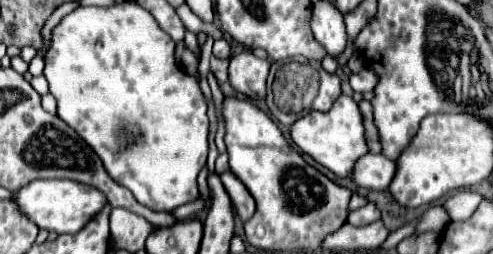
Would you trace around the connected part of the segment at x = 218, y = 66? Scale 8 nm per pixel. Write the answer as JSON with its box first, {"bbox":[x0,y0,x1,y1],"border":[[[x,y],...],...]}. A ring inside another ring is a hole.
{"bbox":[210,55,228,83],"border":[[[212,55],[212,59],[210,59],[210,71],[218,79],[218,83],[228,81],[228,59],[218,59],[218,57]]]}

